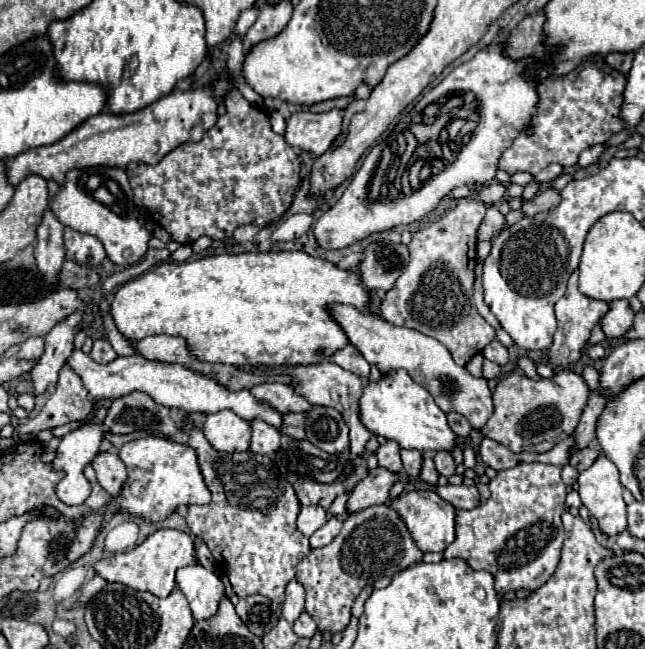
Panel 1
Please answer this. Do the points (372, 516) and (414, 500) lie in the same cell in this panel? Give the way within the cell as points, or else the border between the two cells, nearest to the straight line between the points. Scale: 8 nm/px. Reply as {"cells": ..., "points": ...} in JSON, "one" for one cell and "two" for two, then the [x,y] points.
{"cells":"two","points":[[389,503],[391,509],[399,514],[403,523],[407,526],[415,545],[424,554]]}

